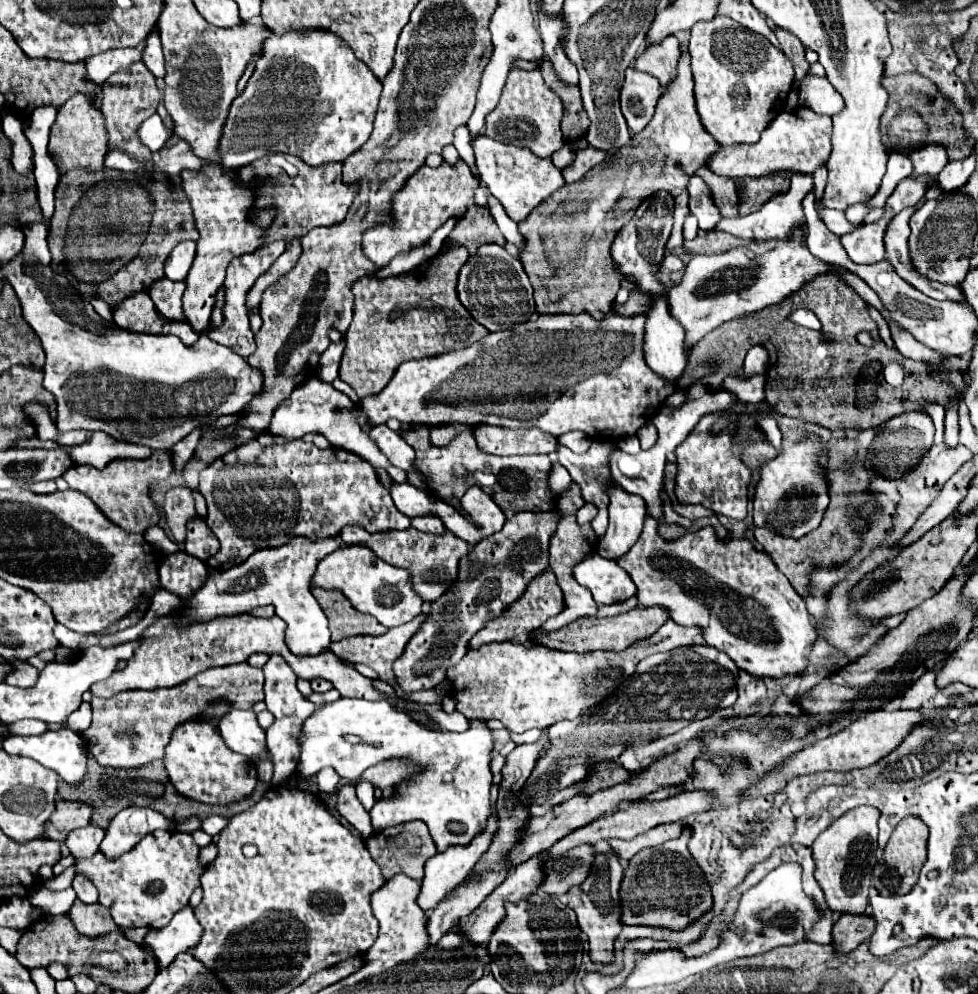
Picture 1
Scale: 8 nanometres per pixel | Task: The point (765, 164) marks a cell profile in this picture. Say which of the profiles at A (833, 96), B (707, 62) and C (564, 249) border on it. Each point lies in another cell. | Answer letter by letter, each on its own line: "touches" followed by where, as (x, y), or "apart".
A: touches (815, 111)
B: touches (760, 134)
C: touches (711, 155)

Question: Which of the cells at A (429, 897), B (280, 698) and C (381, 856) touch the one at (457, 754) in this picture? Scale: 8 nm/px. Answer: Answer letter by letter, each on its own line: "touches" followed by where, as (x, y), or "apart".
A: touches (464, 845)
B: touches (298, 738)
C: touches (387, 827)

